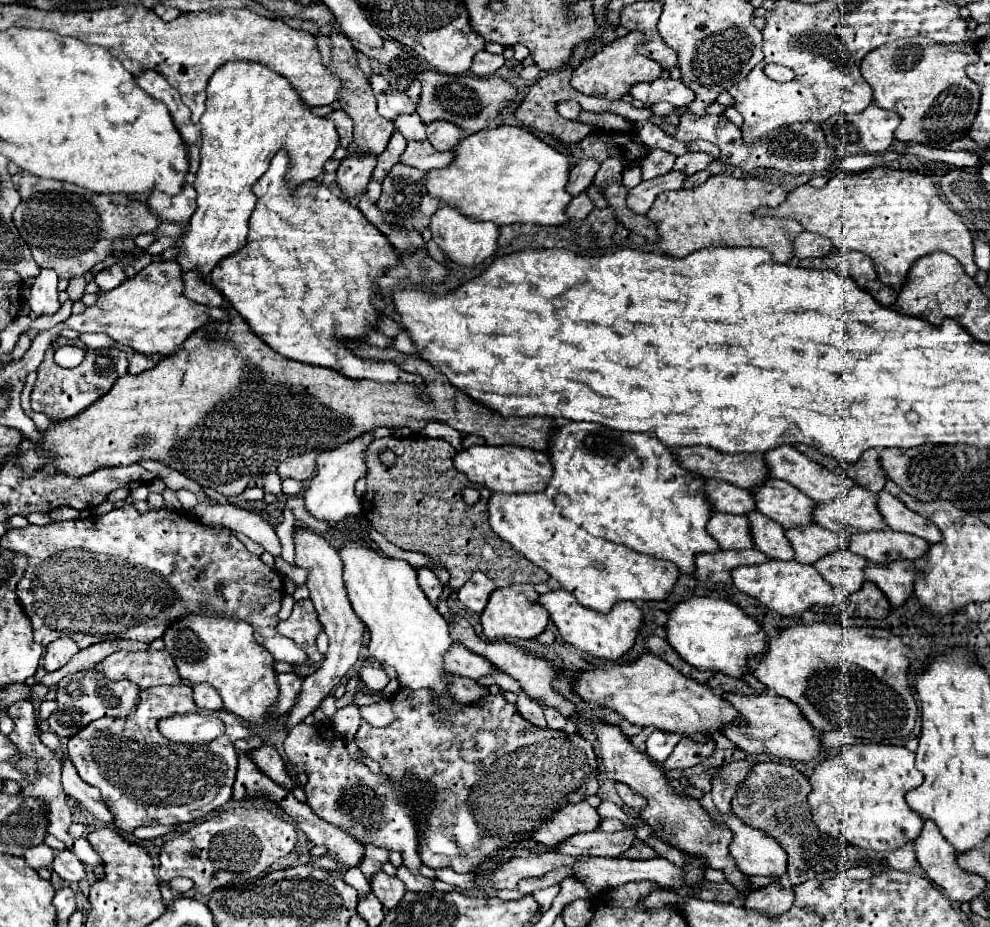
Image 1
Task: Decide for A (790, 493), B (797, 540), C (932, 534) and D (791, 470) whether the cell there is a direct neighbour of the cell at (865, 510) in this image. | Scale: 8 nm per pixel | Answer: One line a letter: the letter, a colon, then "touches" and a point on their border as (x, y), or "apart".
A: touches (812, 512)
B: touches (825, 528)
C: touches (879, 512)
D: touches (836, 496)

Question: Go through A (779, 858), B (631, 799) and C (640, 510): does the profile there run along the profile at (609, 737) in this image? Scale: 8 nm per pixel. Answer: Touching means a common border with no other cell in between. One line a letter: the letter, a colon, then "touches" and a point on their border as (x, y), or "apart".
A: touches (729, 843)
B: touches (635, 790)
C: apart

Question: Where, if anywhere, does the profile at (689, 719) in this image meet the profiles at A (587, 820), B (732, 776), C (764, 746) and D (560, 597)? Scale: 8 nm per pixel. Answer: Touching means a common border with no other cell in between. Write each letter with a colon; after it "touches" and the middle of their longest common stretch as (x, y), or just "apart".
A: apart
B: apart
C: touches (733, 708)
D: touches (612, 661)

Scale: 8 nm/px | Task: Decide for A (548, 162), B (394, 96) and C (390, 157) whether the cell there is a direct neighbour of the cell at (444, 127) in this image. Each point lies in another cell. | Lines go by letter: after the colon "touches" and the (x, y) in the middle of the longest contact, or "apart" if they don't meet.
A: touches (460, 141)
B: apart
C: apart

